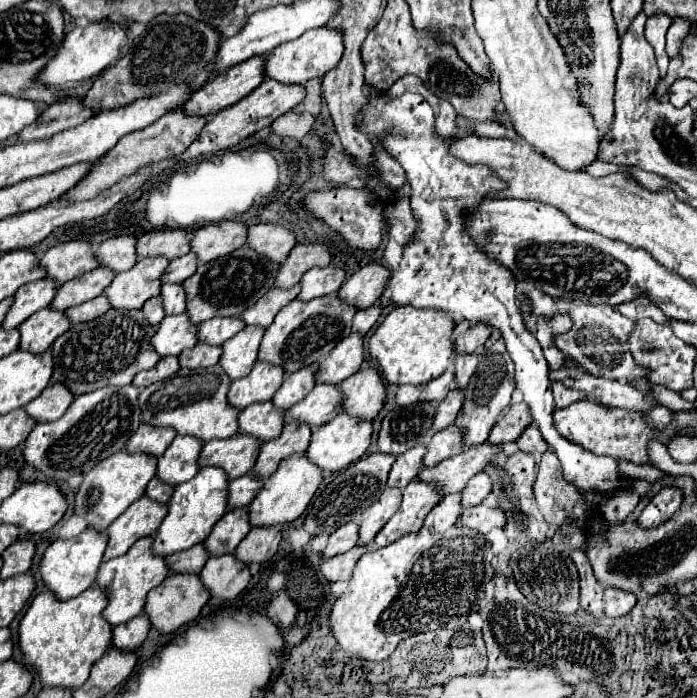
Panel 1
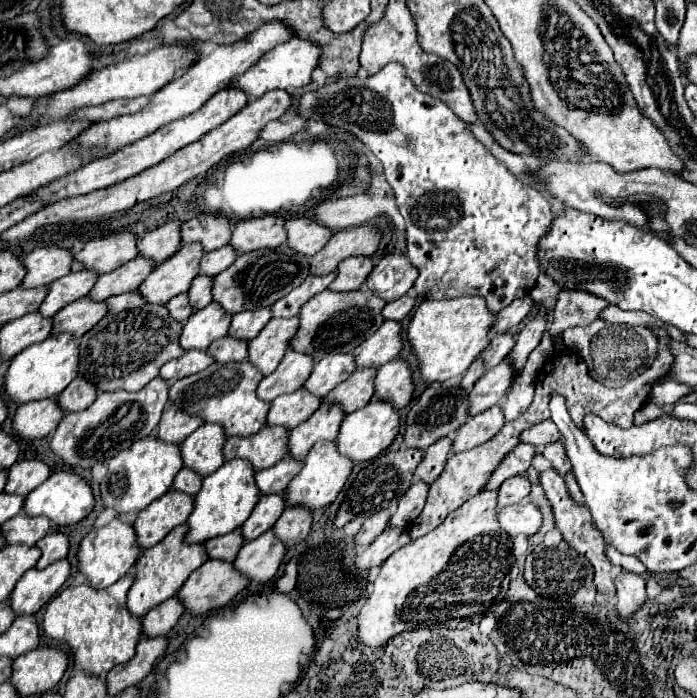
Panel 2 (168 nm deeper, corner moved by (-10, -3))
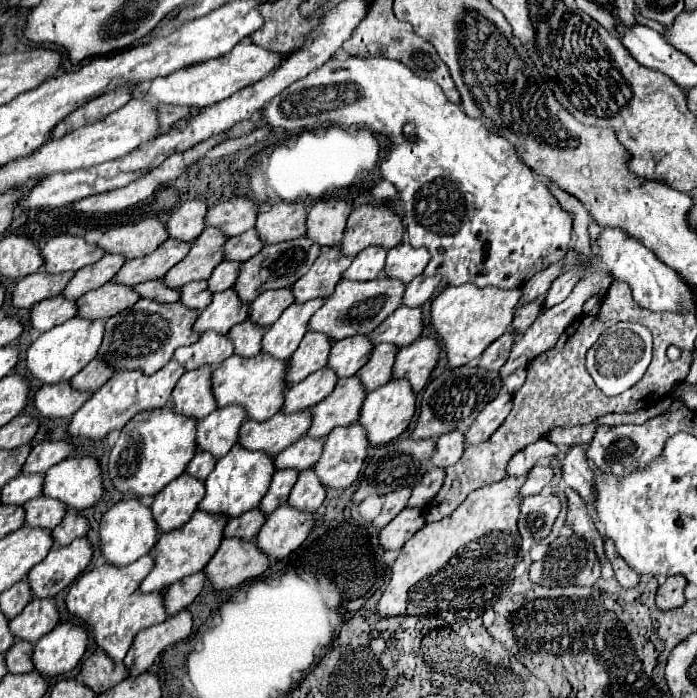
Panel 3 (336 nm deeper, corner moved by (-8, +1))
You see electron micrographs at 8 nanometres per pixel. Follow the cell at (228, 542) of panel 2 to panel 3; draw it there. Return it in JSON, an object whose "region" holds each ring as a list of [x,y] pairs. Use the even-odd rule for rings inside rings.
{"region":[[[249,510],[237,518],[231,518],[227,522],[227,528],[225,528],[225,538],[233,538],[233,536],[239,536],[239,538],[245,538],[245,540],[251,540],[257,536],[257,532],[261,530],[261,526],[265,524],[265,514],[261,510]]]}

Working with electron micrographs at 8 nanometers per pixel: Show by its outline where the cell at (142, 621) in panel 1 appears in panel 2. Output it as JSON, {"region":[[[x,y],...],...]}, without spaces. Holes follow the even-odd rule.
{"region":[[[173,596],[165,602],[161,602],[159,606],[155,606],[153,610],[149,610],[143,616],[143,636],[151,638],[151,636],[167,636],[169,630],[177,624],[179,616],[183,614],[183,606],[179,604],[179,600]]]}

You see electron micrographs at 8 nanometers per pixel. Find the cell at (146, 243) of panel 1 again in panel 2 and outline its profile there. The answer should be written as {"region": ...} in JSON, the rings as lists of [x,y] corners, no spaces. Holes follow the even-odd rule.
{"region":[[[199,214],[181,224],[181,246],[199,242],[205,252],[217,250],[227,244],[231,236],[231,222],[225,216]]]}

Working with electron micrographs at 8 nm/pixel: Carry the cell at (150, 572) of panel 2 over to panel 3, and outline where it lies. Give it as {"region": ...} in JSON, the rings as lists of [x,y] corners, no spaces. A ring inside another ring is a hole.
{"region":[[[197,510],[193,514],[193,518],[185,526],[161,534],[159,542],[153,548],[155,568],[141,582],[141,592],[153,592],[153,590],[167,588],[173,582],[177,582],[177,580],[181,580],[181,578],[185,578],[189,574],[195,574],[195,572],[203,570],[207,566],[207,562],[213,558],[213,554],[219,550],[219,544],[223,540],[225,524],[227,524],[225,516],[215,516],[211,512]]]}

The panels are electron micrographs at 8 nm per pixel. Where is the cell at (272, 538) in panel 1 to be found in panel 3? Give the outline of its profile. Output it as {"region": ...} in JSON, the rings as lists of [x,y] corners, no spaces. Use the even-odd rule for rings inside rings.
{"region":[[[313,468],[299,472],[299,478],[297,478],[287,502],[297,510],[317,512],[319,506],[323,504],[323,500],[325,500],[325,486],[321,484],[321,480],[313,472]]]}

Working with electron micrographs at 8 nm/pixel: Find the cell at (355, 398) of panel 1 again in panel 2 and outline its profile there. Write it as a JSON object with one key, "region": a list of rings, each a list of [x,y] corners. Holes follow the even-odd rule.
{"region":[[[393,360],[377,368],[375,374],[375,400],[391,404],[395,410],[401,410],[409,404],[413,396],[413,382],[407,362]]]}

